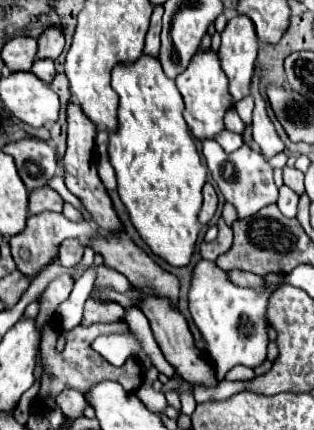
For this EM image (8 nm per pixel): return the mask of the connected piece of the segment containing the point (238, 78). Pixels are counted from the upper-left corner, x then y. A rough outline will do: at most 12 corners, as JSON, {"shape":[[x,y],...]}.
{"shape":[[228,20],[220,64],[232,104],[250,96],[258,52],[254,24]]}

